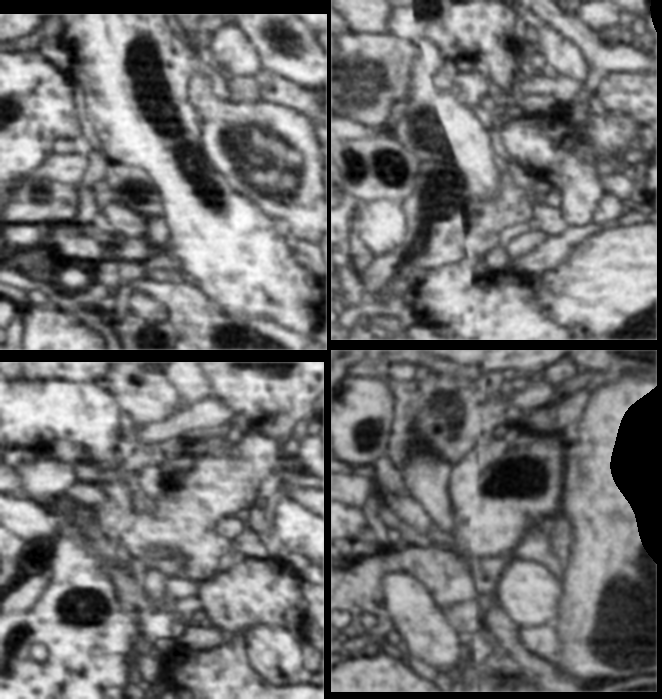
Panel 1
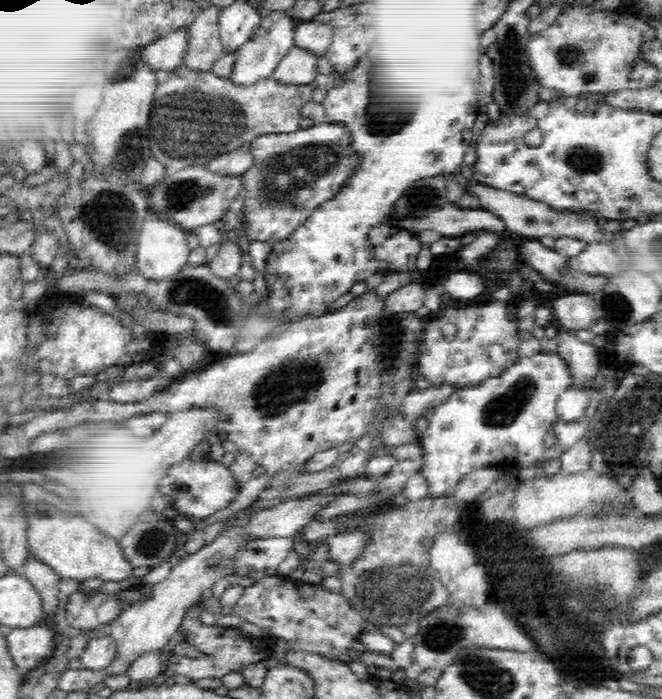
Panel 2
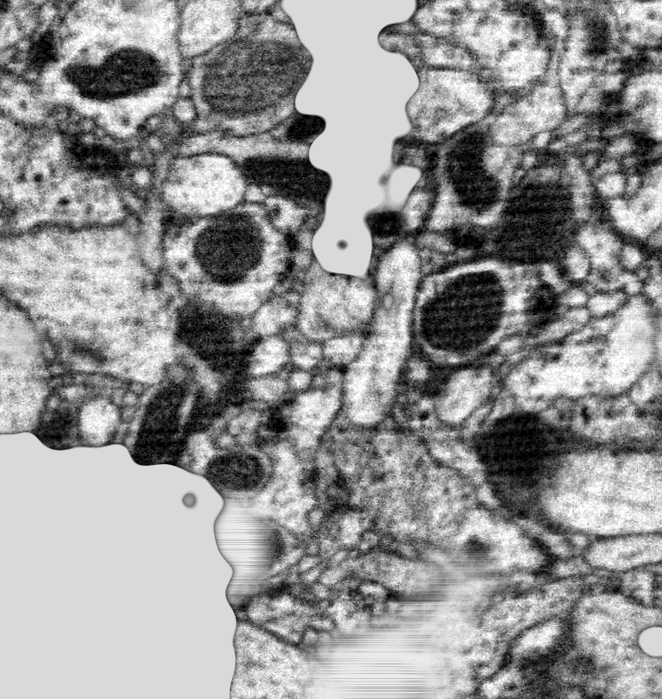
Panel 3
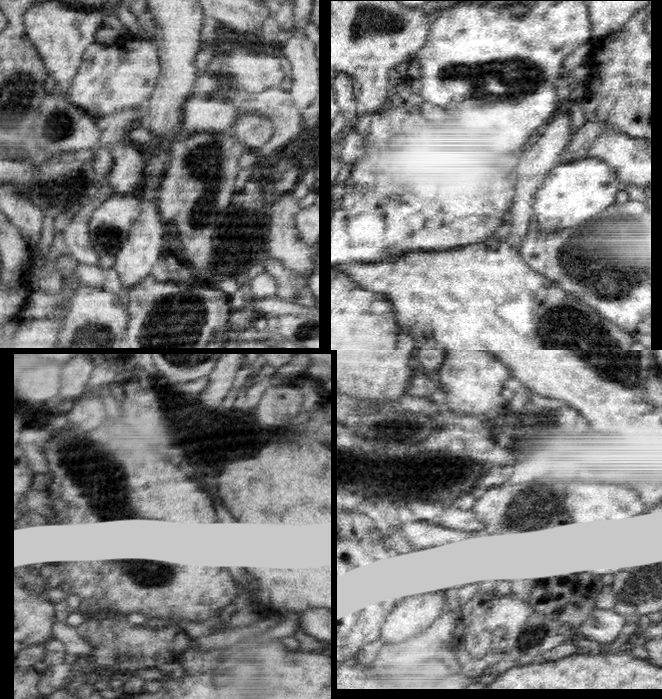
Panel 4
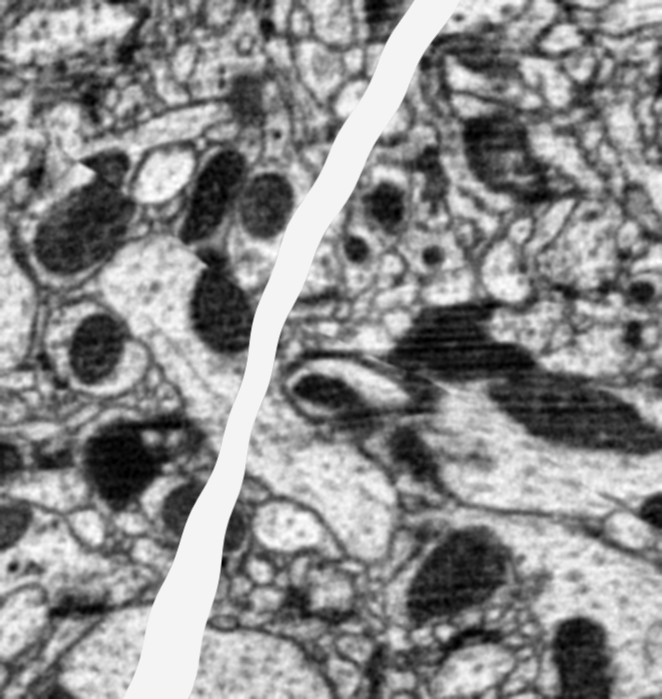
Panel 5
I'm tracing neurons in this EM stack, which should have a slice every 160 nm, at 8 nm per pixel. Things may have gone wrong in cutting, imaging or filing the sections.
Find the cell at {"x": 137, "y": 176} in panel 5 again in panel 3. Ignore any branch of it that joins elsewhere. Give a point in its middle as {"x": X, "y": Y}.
{"x": 200, "y": 185}

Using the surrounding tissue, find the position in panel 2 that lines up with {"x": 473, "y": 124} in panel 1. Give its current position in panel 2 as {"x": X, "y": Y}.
{"x": 82, "y": 125}

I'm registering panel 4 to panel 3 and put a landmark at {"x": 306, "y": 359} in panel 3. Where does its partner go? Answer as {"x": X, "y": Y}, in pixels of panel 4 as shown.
{"x": 60, "y": 393}

